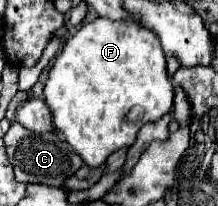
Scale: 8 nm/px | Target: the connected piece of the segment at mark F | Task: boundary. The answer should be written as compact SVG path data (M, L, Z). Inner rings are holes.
M95 18L81 26L65 44L57 56L49 78L45 82L45 102L49 104L55 128L63 132L69 146L91 168L105 164L107 156L119 148L129 148L135 142L139 128L147 122L161 120L173 106L173 84L167 74L167 60L161 44L153 32L139 26L133 20L109 20Z

